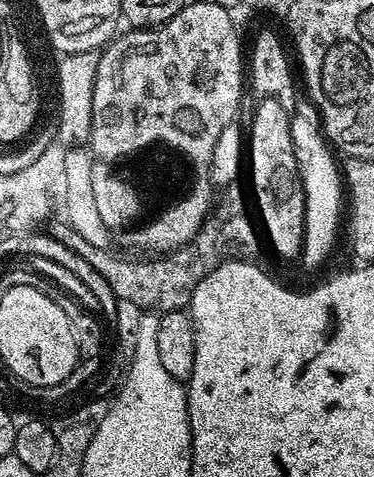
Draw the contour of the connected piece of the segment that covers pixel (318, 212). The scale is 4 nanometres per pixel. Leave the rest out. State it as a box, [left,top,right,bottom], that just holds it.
[289,96,344,271]

